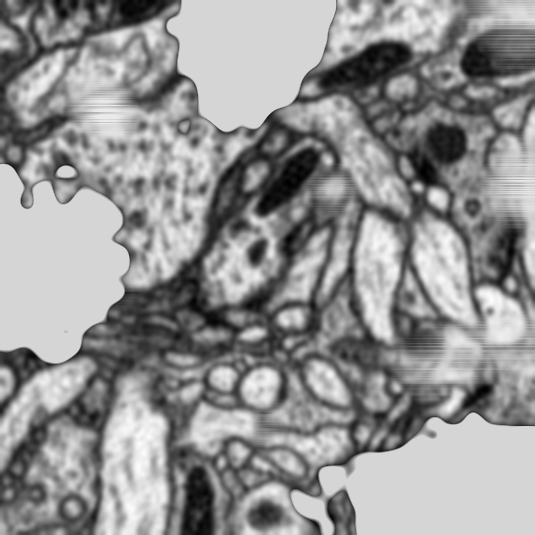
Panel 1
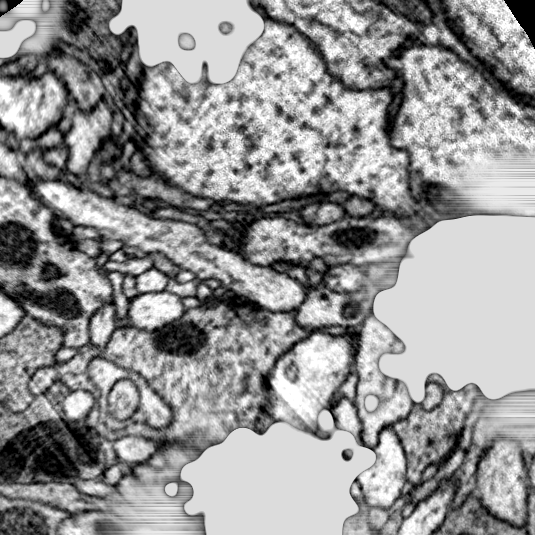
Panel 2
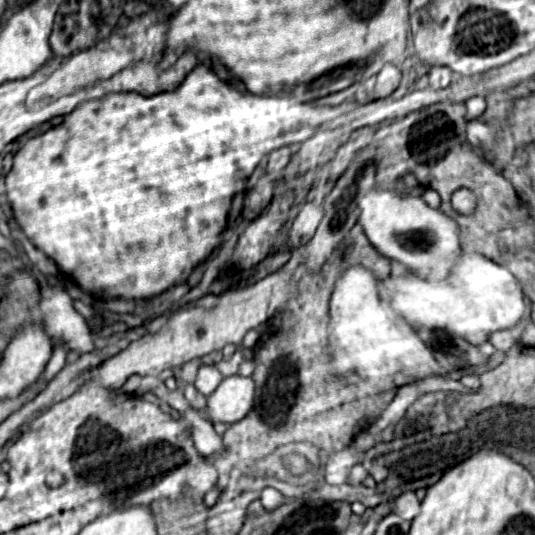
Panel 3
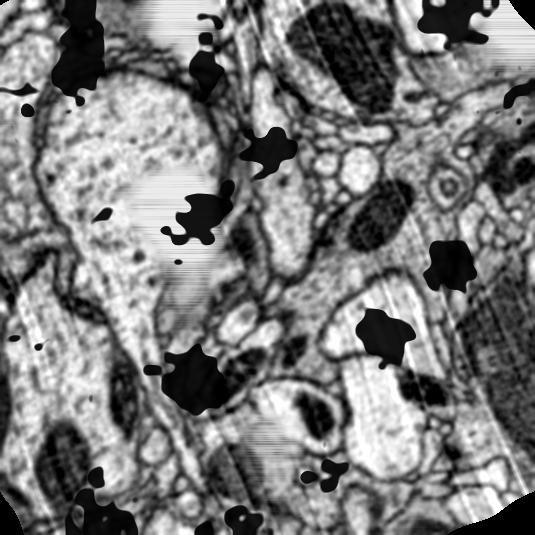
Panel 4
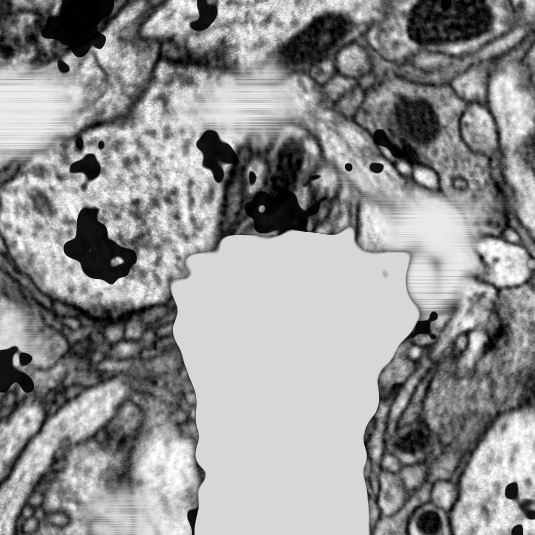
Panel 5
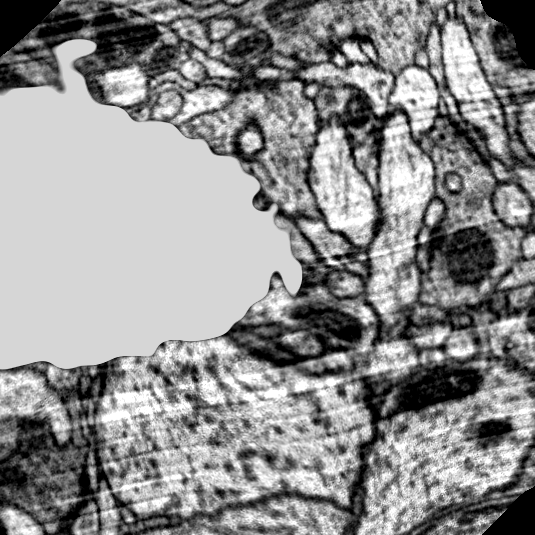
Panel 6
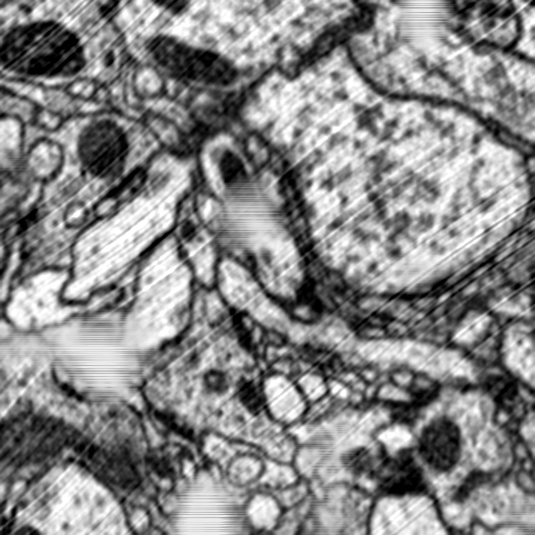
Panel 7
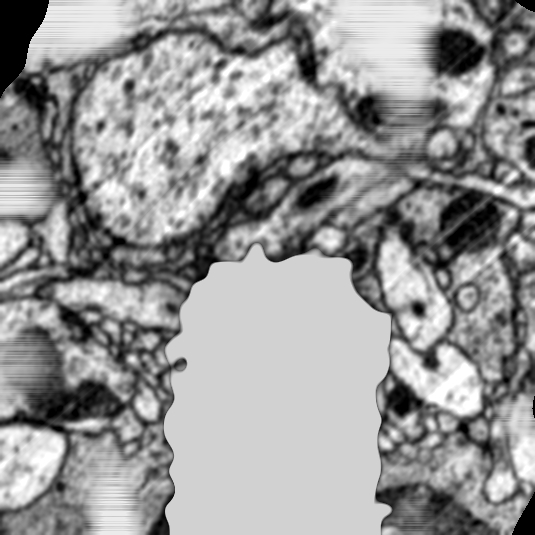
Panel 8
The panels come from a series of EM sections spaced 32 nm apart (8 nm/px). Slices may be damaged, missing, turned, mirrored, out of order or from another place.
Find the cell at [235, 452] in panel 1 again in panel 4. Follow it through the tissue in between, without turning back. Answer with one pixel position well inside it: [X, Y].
[372, 134]

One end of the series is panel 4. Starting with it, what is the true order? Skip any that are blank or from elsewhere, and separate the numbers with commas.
4, 3, 8, 2, 7, 6, 5, 1

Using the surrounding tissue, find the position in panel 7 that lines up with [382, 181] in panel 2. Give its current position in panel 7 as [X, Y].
[265, 112]

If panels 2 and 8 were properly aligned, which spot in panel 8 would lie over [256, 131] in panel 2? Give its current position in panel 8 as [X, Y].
[176, 150]

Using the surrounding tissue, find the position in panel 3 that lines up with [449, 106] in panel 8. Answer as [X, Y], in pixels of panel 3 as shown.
[385, 44]

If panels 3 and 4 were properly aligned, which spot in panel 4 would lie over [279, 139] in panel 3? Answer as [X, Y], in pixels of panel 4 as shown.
[148, 331]

